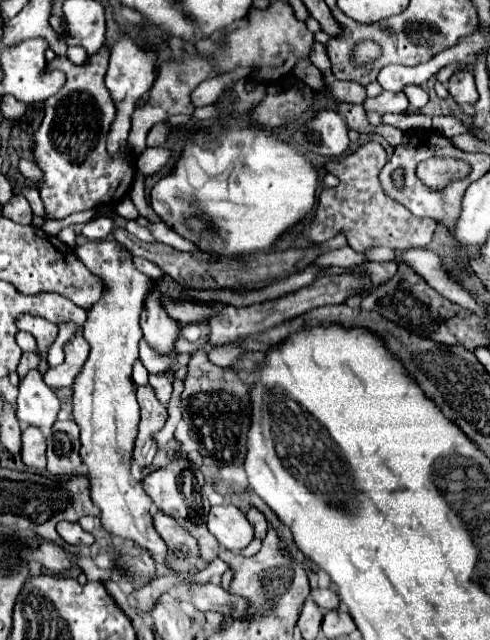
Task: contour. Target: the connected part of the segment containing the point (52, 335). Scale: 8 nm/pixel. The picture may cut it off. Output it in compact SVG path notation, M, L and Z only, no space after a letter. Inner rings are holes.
M18 315L16 317L16 327L20 331L28 331L30 335L34 335L36 339L36 345L38 345L38 355L40 357L48 357L48 349L50 345L56 341L56 335L58 335L58 327L46 319L40 319L40 317L34 317L34 315Z

